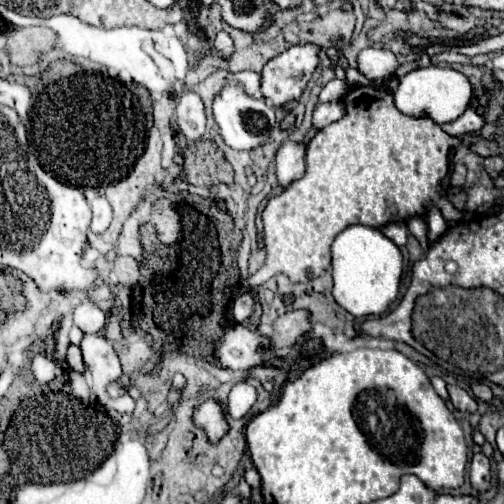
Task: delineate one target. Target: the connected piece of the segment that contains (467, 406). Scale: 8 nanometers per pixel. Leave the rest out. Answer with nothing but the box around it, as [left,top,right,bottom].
[448,384,476,412]

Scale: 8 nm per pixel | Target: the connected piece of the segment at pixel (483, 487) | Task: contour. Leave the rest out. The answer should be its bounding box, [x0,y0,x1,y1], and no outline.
[471,452,490,493]

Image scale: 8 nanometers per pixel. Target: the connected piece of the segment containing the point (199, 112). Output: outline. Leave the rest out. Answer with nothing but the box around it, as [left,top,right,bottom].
[176,92,206,138]

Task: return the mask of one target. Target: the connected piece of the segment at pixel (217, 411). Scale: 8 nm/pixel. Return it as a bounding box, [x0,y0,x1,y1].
[194,398,228,442]

